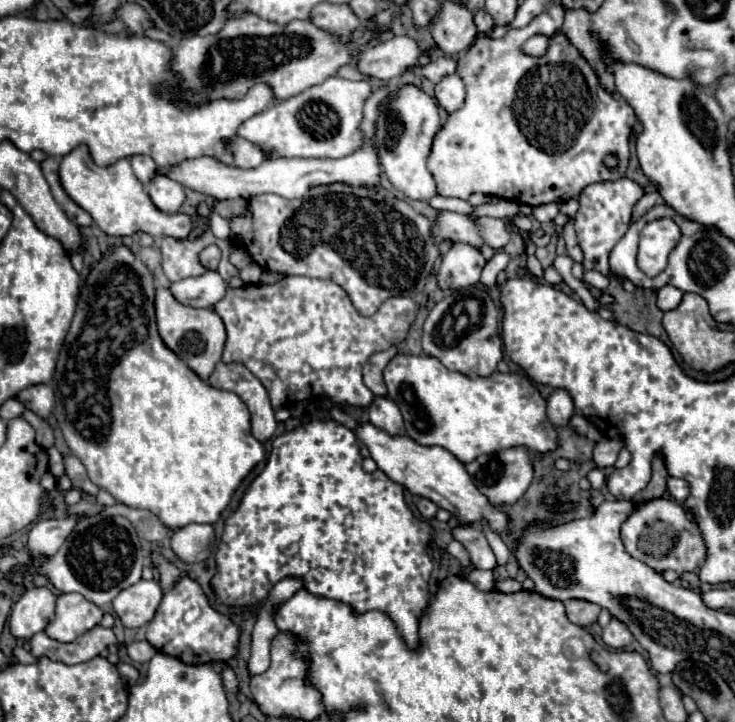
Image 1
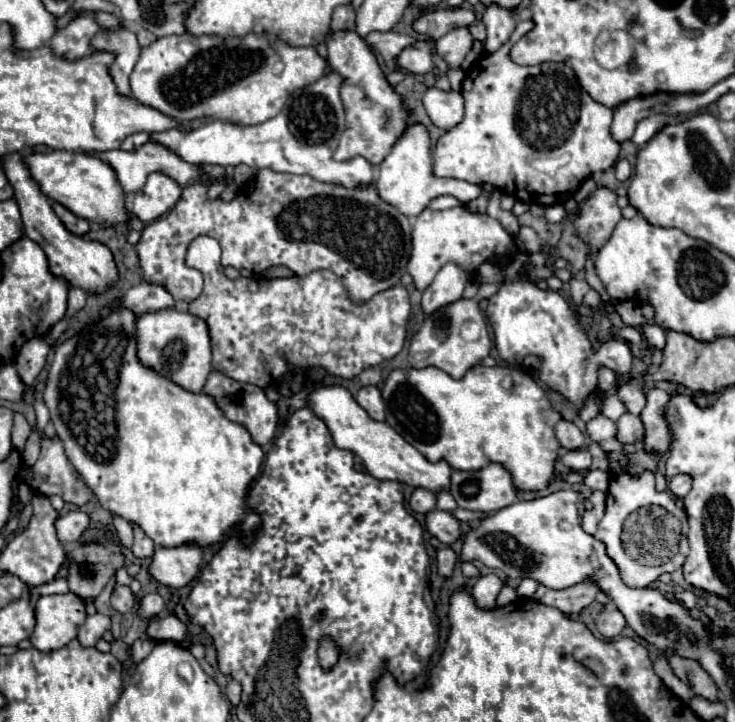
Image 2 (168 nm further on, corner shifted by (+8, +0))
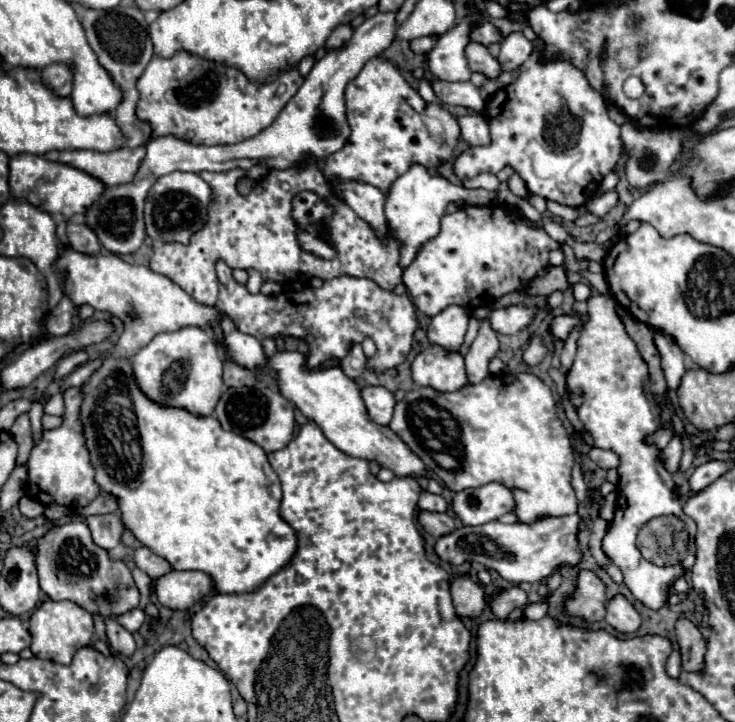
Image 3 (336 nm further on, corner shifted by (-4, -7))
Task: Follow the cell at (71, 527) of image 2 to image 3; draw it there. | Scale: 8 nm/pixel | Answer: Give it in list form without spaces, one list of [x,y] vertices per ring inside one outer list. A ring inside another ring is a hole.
[[[104,514],[104,518],[90,516],[90,518],[86,518],[86,524],[90,526],[94,542],[106,550],[116,548],[120,544],[124,530],[126,530],[120,514]],[[102,520],[104,520],[104,526],[102,526]]]

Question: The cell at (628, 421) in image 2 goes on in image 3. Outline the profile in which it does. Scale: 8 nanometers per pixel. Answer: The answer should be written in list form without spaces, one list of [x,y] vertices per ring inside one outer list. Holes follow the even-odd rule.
[[[660,428],[656,434],[650,436],[650,442],[654,442],[660,450],[668,446],[668,442],[674,438],[674,432],[670,428]]]

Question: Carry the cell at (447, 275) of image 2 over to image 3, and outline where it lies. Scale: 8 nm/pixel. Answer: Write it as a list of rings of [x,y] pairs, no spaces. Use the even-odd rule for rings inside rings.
[[[450,306],[436,314],[428,326],[428,340],[442,346],[448,352],[458,352],[464,344],[464,334],[468,328],[468,310],[462,306]]]

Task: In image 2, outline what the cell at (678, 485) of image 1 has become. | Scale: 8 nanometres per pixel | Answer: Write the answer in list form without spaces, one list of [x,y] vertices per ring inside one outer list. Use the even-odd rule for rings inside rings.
[[[674,475],[670,481],[668,481],[668,489],[676,495],[676,497],[684,497],[692,487],[692,481],[688,475]]]

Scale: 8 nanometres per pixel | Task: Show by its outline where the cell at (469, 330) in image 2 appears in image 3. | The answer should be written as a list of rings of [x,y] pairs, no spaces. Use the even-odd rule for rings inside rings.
[[[428,346],[412,362],[412,380],[438,392],[456,392],[466,386],[464,358],[440,346]]]

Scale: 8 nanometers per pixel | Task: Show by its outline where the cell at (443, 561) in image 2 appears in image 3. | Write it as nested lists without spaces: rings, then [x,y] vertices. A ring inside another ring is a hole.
[[[472,578],[452,580],[452,602],[460,618],[478,618],[486,608],[484,586]]]

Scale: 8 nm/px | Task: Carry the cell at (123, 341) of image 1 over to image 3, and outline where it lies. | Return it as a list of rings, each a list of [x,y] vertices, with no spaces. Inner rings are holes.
[[[108,356],[102,364],[102,368],[98,368],[92,378],[84,384],[84,402],[82,402],[82,410],[80,410],[80,418],[84,424],[84,434],[88,440],[88,450],[90,450],[90,458],[92,464],[96,468],[96,482],[98,486],[116,496],[118,504],[120,504],[120,514],[122,520],[126,524],[126,528],[144,544],[148,546],[154,554],[162,556],[164,560],[170,562],[170,566],[174,570],[200,570],[204,574],[208,574],[214,582],[214,588],[218,594],[244,594],[244,592],[254,592],[258,590],[270,576],[274,576],[276,572],[280,572],[286,564],[290,564],[292,556],[296,554],[298,548],[298,536],[296,530],[284,522],[280,518],[280,500],[282,500],[282,488],[280,488],[280,480],[276,476],[276,472],[272,470],[272,466],[268,464],[268,458],[264,454],[264,450],[242,438],[236,432],[224,432],[220,422],[214,416],[206,416],[206,418],[198,418],[182,408],[164,408],[156,402],[150,402],[136,386],[134,376],[132,376],[132,362],[124,360],[124,358],[114,358]]]

